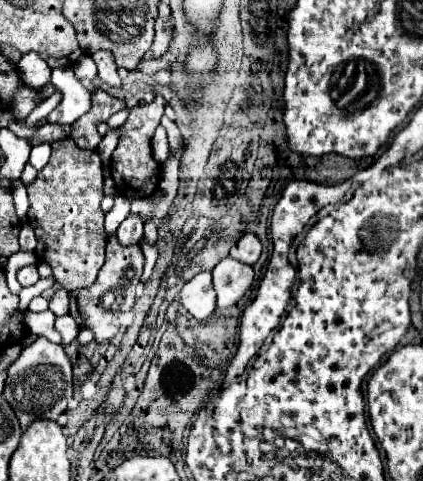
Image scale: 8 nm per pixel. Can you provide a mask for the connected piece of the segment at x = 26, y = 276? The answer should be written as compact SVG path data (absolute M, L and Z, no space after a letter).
M25 265L17 271L17 281L23 285L23 287L29 287L29 285L35 285L39 281L39 273L37 273L37 265Z

